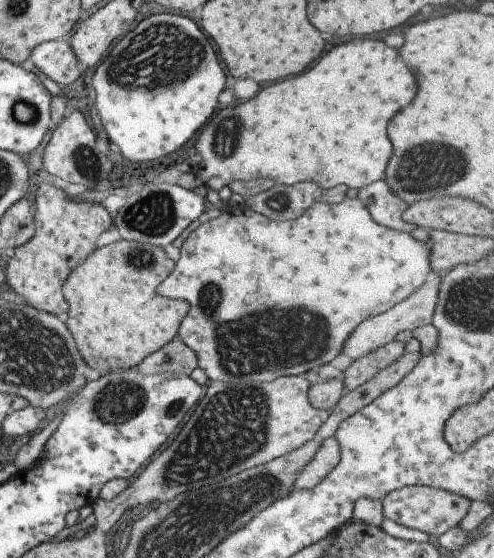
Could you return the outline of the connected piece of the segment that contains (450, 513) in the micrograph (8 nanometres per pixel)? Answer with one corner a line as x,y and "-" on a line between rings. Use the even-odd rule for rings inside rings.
424,485
405,486
383,496
383,516
399,525
426,533
431,539
458,526
468,512
470,501
459,494

